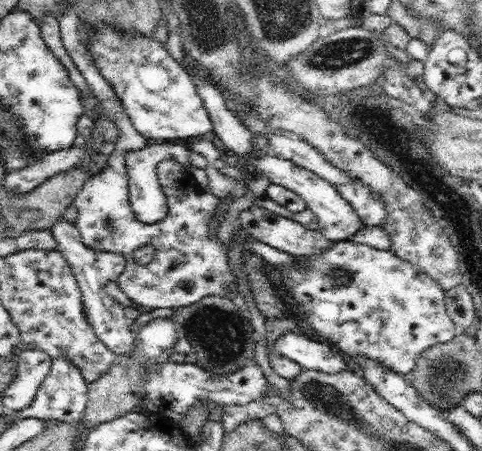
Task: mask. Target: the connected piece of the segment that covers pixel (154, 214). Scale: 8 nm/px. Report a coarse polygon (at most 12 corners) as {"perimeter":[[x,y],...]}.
{"perimeter":[[149,142],[126,155],[136,220],[163,221],[168,204],[157,166],[174,160],[208,191],[207,171],[182,143]]}

